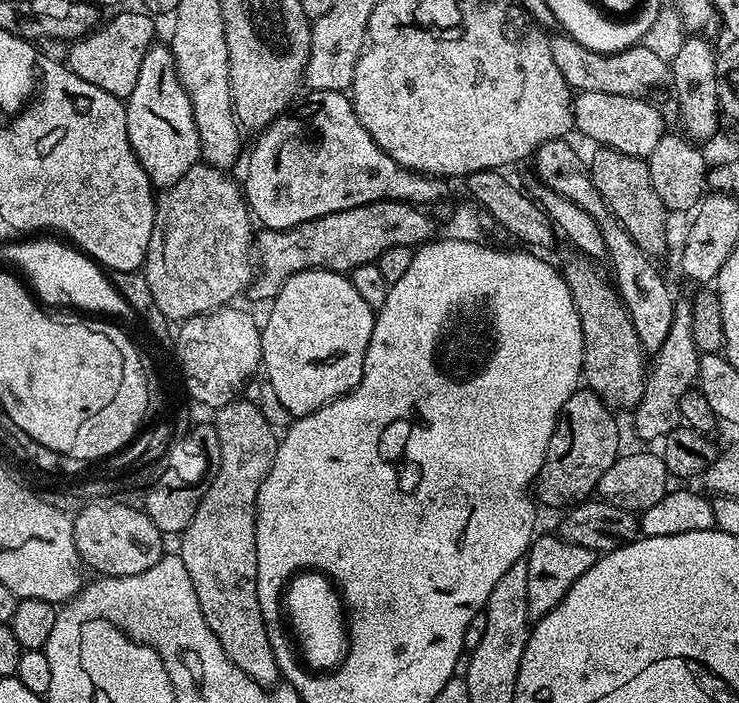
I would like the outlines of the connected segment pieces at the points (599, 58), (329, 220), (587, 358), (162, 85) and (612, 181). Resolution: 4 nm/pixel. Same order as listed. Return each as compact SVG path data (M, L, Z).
M567 34L551 37L552 61L566 78L568 87L577 93L601 92L602 94L622 94L639 96L647 93L647 88L656 88L670 76L669 61L658 58L641 43L618 53L591 52Z
M376 200L372 204L354 206L350 210L342 210L334 214L326 214L322 218L314 218L310 222L302 222L293 228L264 230L260 236L260 260L264 263L264 273L253 279L250 284L250 296L256 300L271 301L280 293L280 288L294 274L305 272L308 268L325 268L327 272L352 273L363 264L370 264L380 259L386 250L394 246L419 246L433 239L432 220L427 211L413 206L403 200Z
M572 254L562 264L562 275L570 296L574 298L574 310L578 310L578 322L582 326L582 380L609 408L632 410L639 404L644 393L646 353L640 347L638 334L634 334L634 322L630 322L630 314L620 301L620 293L596 273L596 268L597 265L583 254Z
M153 43L142 60L138 83L126 97L126 134L132 153L152 188L167 190L186 174L186 170L198 163L201 150L189 96L176 76L169 45L160 43Z
M597 147L592 160L589 159L589 176L595 188L607 202L613 216L634 239L635 244L648 256L659 258L668 246L668 219L670 213L654 189L648 163L613 148Z

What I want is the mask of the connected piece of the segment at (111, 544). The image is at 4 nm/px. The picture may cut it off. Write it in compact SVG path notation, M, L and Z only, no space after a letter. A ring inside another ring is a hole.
M88 502L72 520L72 533L81 561L100 576L129 576L150 570L166 554L165 537L139 507L116 502Z

